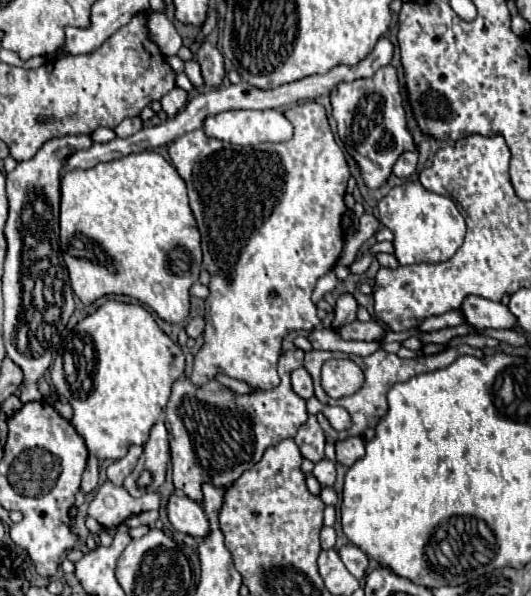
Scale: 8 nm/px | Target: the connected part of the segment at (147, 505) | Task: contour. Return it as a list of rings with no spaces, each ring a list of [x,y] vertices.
[[[105,482],[103,486],[99,486],[97,496],[89,504],[89,516],[107,528],[113,528],[119,526],[131,514],[157,510],[157,508],[159,508],[157,492],[145,494],[145,498],[133,498],[125,494],[121,486],[115,486],[113,482]]]

